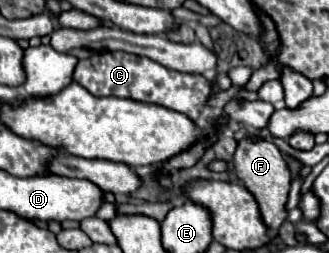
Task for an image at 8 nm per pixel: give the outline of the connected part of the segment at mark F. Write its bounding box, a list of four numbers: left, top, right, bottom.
[233,136,291,232]

